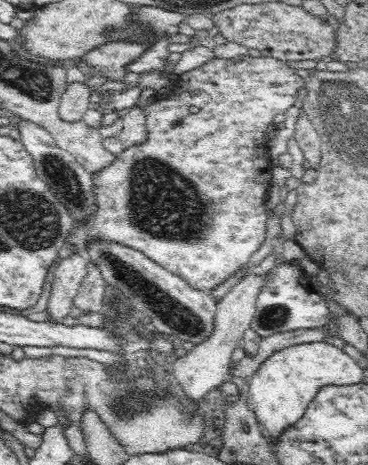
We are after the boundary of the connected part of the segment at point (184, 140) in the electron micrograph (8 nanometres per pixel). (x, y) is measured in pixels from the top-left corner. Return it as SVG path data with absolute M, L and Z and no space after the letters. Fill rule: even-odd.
M248 54L244 55L244 62L242 66L238 68L232 68L230 74L224 74L220 72L224 66L222 62L224 58L214 57L210 61L202 64L204 70L188 70L184 73L186 76L186 89L183 90L183 97L172 96L170 100L156 100L146 105L143 109L144 114L144 131L146 131L146 138L136 142L136 144L130 144L128 148L120 150L115 154L114 162L102 169L99 173L93 175L94 192L96 202L96 212L89 218L90 226L88 228L76 228L68 238L68 241L73 243L72 249L81 252L82 244L84 244L84 234L91 234L91 238L94 236L105 236L110 240L127 244L140 252L143 252L148 258L151 258L154 262L161 264L164 268L167 268L170 272L177 274L180 278L186 280L192 287L209 292L223 282L230 276L230 272L240 264L240 262L248 262L250 256L262 246L262 242L265 240L265 232L267 229L267 218L264 218L264 206L262 206L264 190L262 187L263 181L266 180L266 175L252 174L251 172L262 172L266 168L266 145L267 136L270 135L270 129L272 128L273 117L276 114L284 113L286 109L294 105L295 97L299 89L304 87L304 80L298 76L296 70L292 69L288 63L284 61L273 59L272 57L258 56L251 57ZM200 78L204 82L208 80L216 80L216 86L222 86L222 90L218 90L216 94L218 96L228 96L228 98L212 98L208 96L206 92L200 92L198 90L198 82Z

